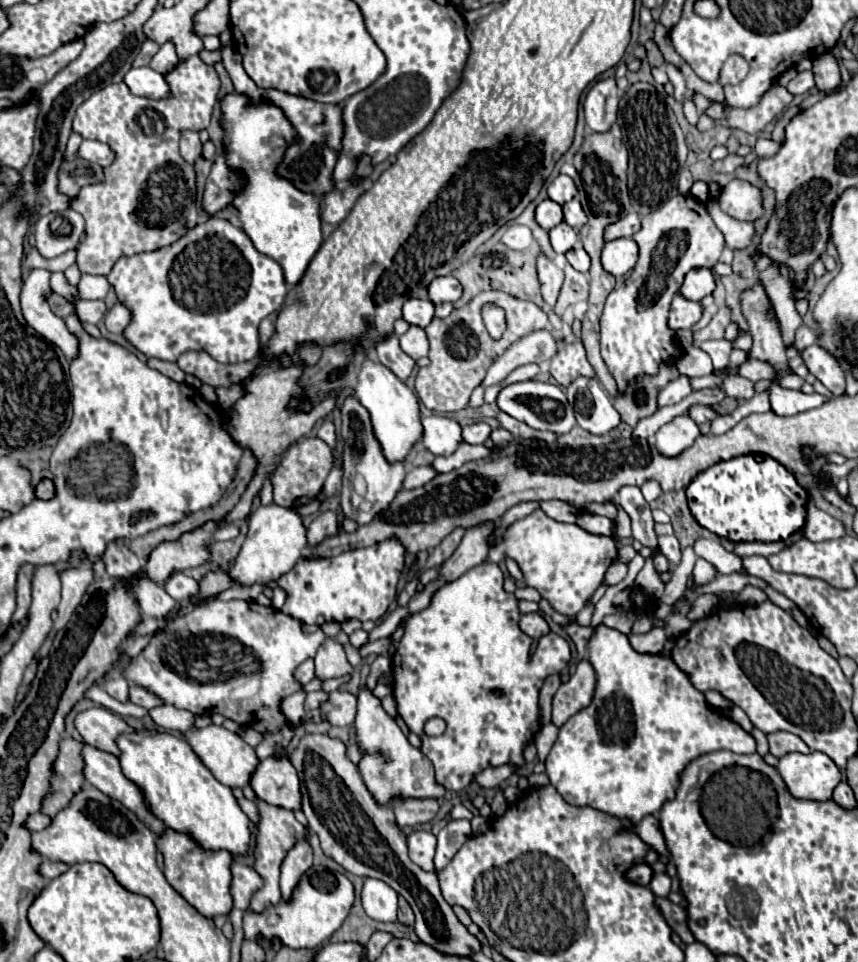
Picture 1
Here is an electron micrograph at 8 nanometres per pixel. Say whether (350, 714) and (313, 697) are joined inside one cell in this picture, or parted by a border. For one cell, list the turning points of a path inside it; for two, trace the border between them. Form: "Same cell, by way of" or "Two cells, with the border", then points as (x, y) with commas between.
Two cells, with the border (307, 711), (317, 710), (323, 703), (325, 703), (325, 701), (328, 701), (329, 693)

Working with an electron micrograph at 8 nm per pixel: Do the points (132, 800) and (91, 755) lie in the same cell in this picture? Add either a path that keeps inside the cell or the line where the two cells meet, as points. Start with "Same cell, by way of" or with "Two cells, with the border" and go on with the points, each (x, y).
Same cell, by way of (127, 791)

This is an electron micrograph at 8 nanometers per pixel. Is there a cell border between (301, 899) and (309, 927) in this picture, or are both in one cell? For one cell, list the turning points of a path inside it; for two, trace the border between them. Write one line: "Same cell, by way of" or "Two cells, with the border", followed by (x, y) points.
Same cell, by way of (305, 913)

